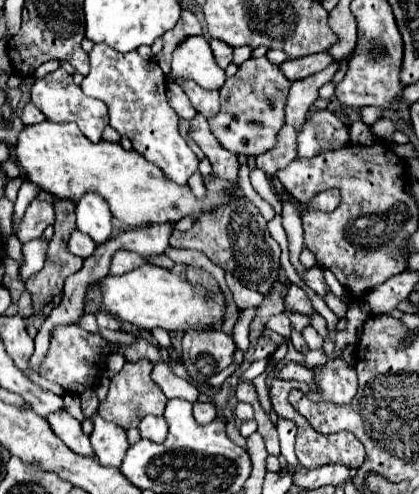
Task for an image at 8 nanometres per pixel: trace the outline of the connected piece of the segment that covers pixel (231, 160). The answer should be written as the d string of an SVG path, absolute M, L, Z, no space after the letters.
M197 114L191 120L191 128L193 128L191 138L199 144L203 154L211 160L211 166L213 166L211 176L227 180L233 186L237 186L237 182L239 182L239 160L237 160L237 154L229 154L229 150L219 146L217 138L213 138L213 134L209 132L207 120L201 114Z

